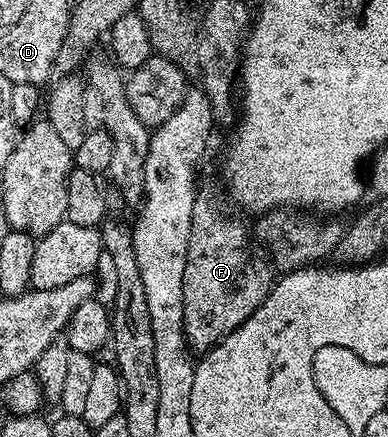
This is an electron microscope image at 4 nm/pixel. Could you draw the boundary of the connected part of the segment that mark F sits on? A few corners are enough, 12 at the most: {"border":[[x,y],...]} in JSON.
{"border":[[197,194],[184,335],[203,353],[272,291],[250,227]]}

